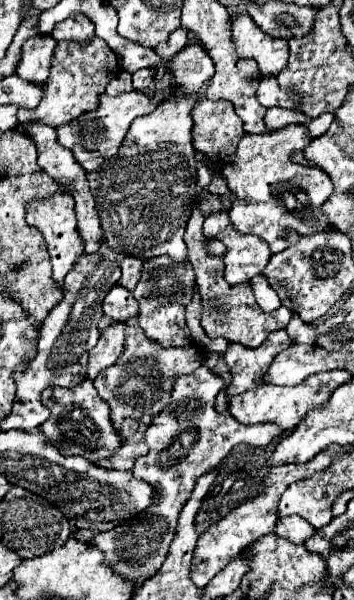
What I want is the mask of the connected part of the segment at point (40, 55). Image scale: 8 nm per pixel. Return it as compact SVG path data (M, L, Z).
M50 36L28 38L22 44L22 54L16 66L16 74L28 82L44 84L50 74L54 46L56 46L56 40L52 40Z

